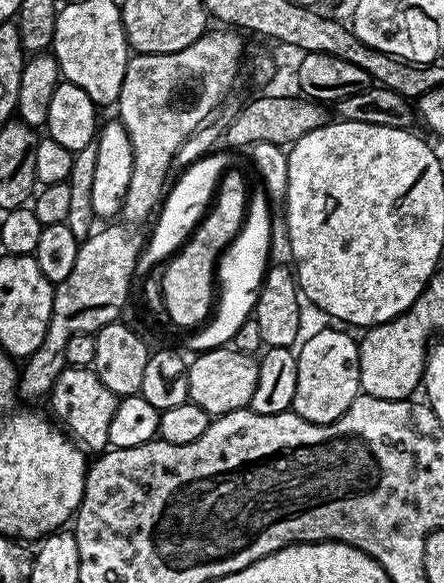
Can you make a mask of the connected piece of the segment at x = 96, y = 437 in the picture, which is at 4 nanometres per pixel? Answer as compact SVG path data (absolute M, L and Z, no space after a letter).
M66 366L48 395L50 406L54 409L53 417L61 423L69 437L90 452L102 452L110 446L108 428L116 413L118 399L119 395L104 388L104 382L96 376L94 369L85 366Z

